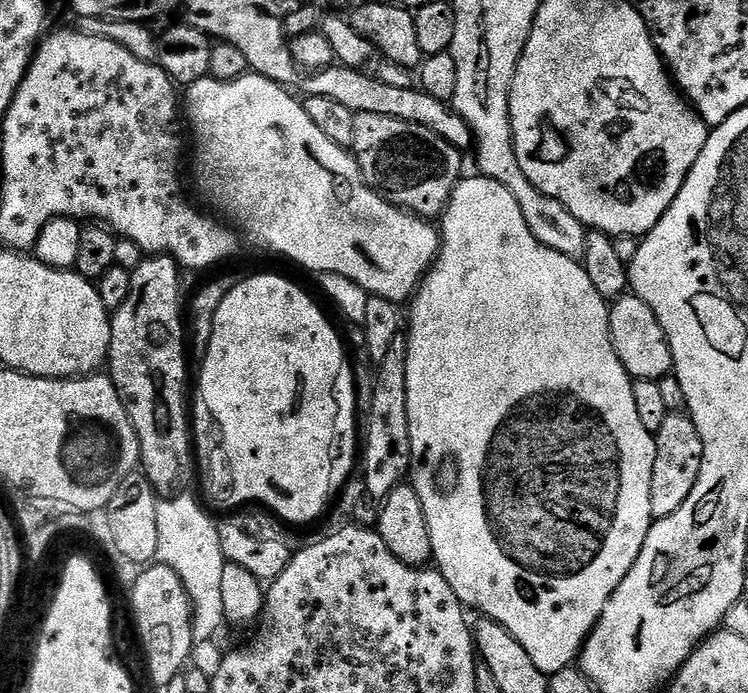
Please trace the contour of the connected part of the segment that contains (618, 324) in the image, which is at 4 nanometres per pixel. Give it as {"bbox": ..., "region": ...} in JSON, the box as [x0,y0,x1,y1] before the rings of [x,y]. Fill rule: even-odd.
{"bbox":[608,294,673,381],"region":[[[625,294],[619,300],[613,300],[608,314],[610,318],[610,338],[614,346],[614,354],[618,354],[618,362],[626,366],[628,375],[633,380],[661,381],[673,371],[672,351],[668,345],[666,334],[650,306],[641,296]]]}

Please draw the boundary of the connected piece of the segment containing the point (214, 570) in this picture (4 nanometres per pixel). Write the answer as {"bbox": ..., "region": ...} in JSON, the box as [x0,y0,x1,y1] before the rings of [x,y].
{"bbox":[156,494,226,677],"region":[[[181,494],[175,498],[165,499],[158,503],[158,550],[156,551],[156,560],[165,564],[186,586],[186,594],[192,603],[192,638],[195,641],[191,667],[202,670],[203,674],[212,677],[218,674],[218,666],[222,666],[225,653],[220,652],[220,648],[212,639],[220,632],[220,627],[225,627],[226,621],[224,611],[222,610],[222,570],[226,567],[226,561],[222,554],[220,545],[220,529],[217,521],[212,521],[206,513],[200,509],[200,504],[189,494]]]}

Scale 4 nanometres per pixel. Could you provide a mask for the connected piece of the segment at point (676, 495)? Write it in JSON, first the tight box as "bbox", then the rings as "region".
{"bbox":[650,414,702,520],"region":[[[670,414],[666,422],[662,422],[662,430],[655,432],[656,457],[654,458],[654,474],[650,478],[650,510],[656,520],[664,520],[686,498],[690,498],[690,490],[694,490],[694,482],[698,482],[698,474],[702,470],[702,438],[698,438],[698,430],[694,426],[692,417],[687,414]]]}

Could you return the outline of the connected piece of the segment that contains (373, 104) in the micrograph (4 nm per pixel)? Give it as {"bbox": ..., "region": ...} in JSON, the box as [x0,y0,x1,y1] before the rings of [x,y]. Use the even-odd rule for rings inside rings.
{"bbox":[300,66,474,150],"region":[[[329,66],[315,74],[305,76],[308,77],[300,84],[305,97],[330,98],[333,102],[342,102],[342,106],[346,106],[346,110],[361,116],[394,118],[407,124],[422,126],[426,130],[438,134],[438,138],[442,138],[442,142],[450,142],[450,146],[461,150],[473,147],[474,141],[470,126],[457,114],[455,107],[438,98],[430,98],[430,94],[420,91],[419,87],[413,86],[403,89],[397,86],[388,86],[367,71],[343,66]]]}

